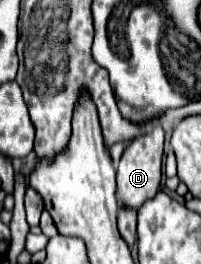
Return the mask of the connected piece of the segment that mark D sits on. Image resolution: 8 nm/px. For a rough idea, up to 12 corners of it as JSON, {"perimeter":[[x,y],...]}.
{"perimeter":[[163,129],[129,143],[117,167],[117,199],[139,209],[161,181]]}

